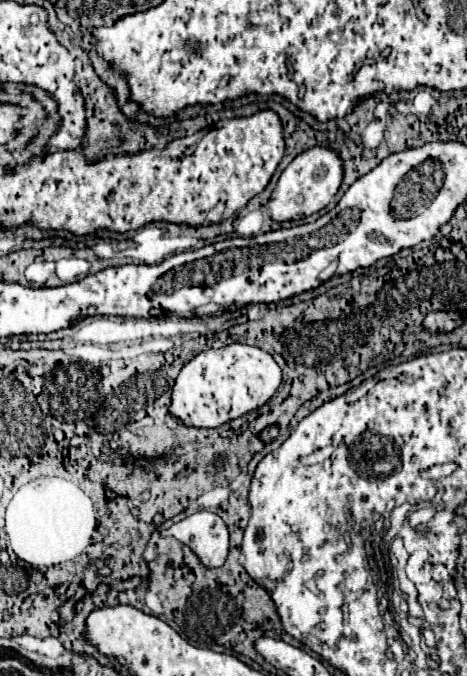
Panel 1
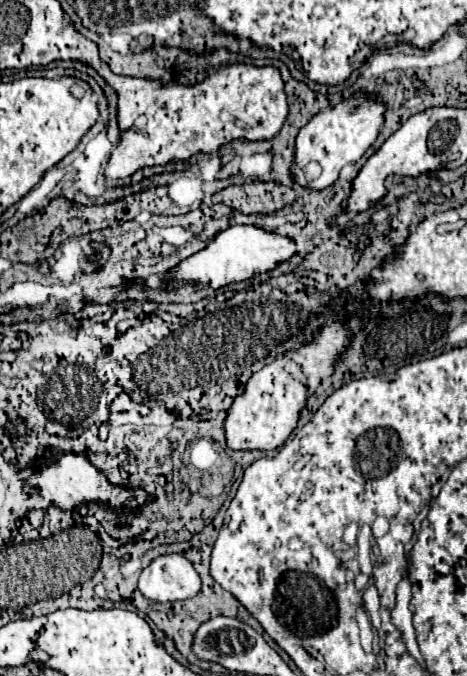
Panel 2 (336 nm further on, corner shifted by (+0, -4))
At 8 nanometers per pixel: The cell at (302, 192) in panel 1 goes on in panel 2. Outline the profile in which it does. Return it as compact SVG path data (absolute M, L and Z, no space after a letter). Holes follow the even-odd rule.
M362 93L312 117L312 121L308 125L304 125L296 137L294 165L290 169L294 183L298 183L300 187L310 187L312 191L322 191L322 189L334 185L342 167L360 161L360 157L366 153L366 149L376 141L382 123L384 123L384 105L378 105L372 97L364 97ZM310 161L316 161L322 167L322 175L316 177L312 181L312 185L308 185L308 181L302 173L302 167L308 165Z

